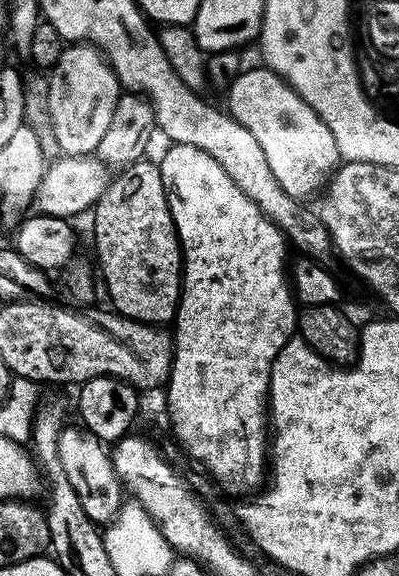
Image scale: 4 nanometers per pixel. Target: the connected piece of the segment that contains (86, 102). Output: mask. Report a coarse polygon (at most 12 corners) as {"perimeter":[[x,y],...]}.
{"perimeter":[[96,48],[62,49],[48,106],[62,155],[92,155],[121,95]]}

